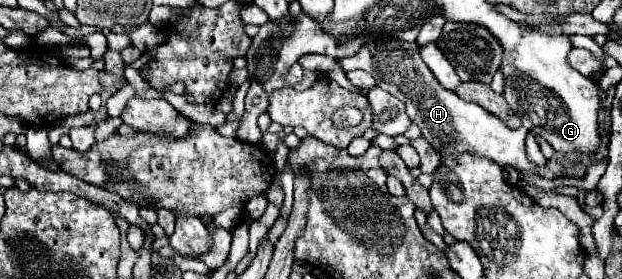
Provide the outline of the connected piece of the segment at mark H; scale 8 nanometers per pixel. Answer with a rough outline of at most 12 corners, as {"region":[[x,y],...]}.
{"region":[[402,40],[338,60],[402,100],[442,158],[468,152],[538,174],[528,130],[438,84]]}

